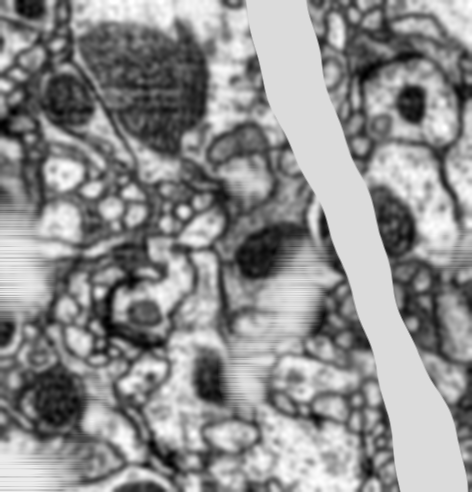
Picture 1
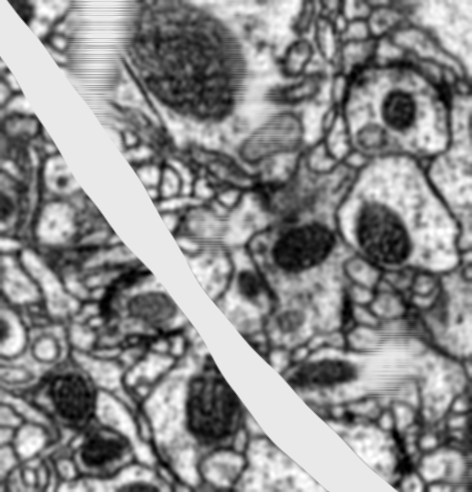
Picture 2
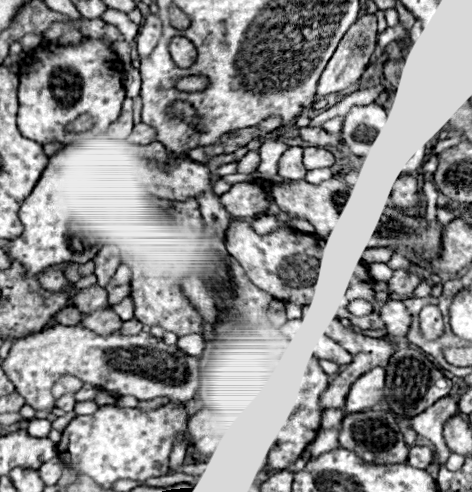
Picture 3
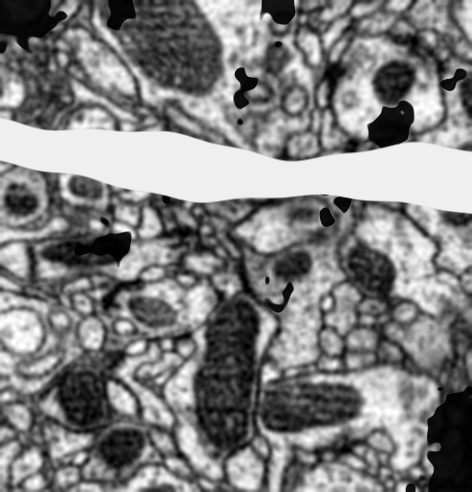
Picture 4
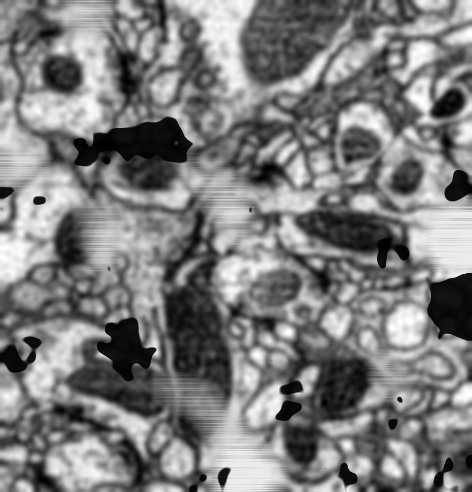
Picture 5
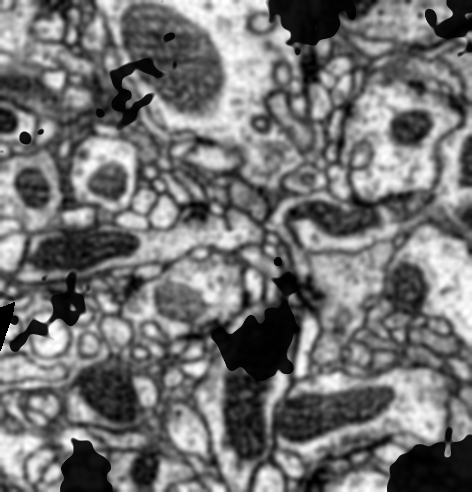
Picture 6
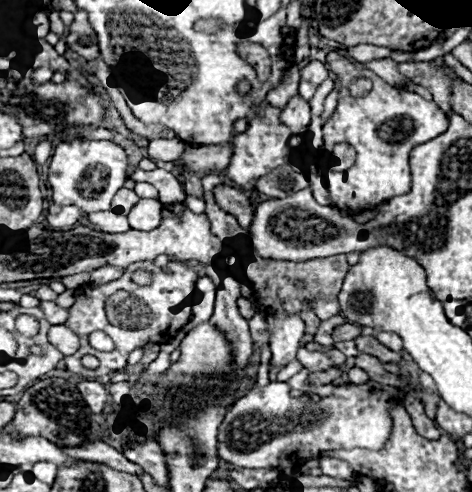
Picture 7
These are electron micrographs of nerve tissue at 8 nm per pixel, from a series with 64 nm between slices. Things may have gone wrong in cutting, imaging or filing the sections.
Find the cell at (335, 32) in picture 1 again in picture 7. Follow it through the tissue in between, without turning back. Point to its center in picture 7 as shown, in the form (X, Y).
(297, 116)

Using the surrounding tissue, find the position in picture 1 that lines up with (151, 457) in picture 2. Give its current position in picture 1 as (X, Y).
(154, 460)

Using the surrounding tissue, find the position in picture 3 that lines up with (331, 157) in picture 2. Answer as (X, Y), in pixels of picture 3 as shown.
(127, 135)

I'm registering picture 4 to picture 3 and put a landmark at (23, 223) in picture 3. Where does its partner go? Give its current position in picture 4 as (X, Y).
(434, 259)

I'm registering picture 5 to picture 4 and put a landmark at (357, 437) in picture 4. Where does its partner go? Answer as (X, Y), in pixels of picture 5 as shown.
(64, 402)

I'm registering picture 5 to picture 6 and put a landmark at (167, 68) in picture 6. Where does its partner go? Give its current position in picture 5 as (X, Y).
(305, 28)

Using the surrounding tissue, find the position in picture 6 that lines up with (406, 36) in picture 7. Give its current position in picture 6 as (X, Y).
(424, 30)

